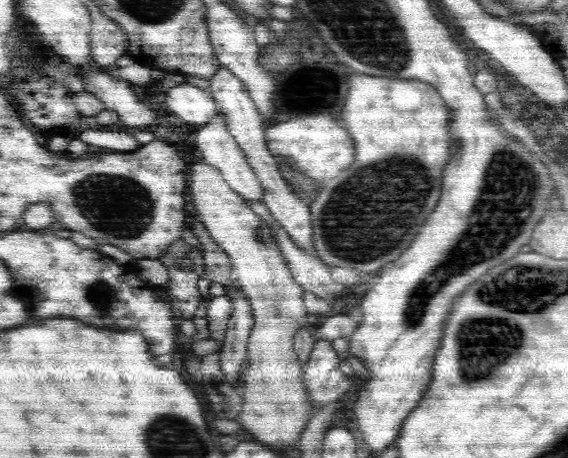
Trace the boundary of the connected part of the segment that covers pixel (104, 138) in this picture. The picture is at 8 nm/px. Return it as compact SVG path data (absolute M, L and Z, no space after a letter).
M104 127L78 133L76 137L84 143L95 145L98 149L105 151L128 152L136 151L142 147L132 133L126 133L126 131L108 131Z

